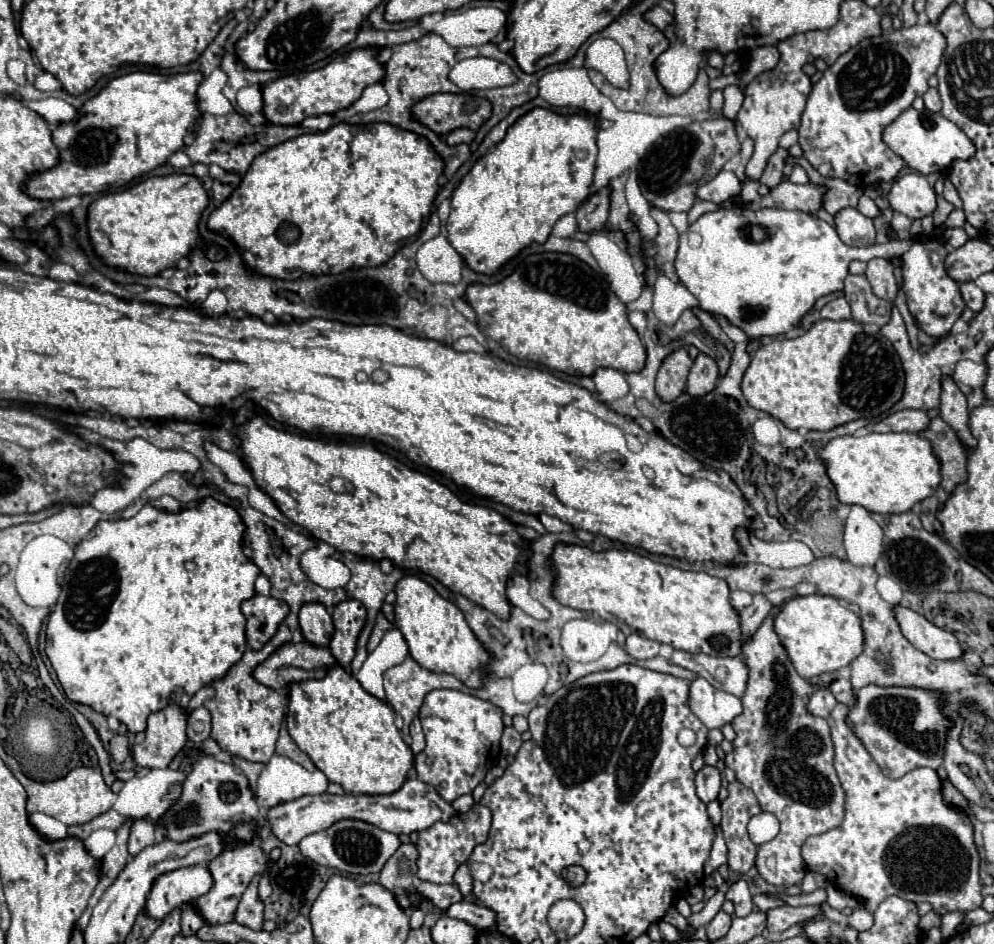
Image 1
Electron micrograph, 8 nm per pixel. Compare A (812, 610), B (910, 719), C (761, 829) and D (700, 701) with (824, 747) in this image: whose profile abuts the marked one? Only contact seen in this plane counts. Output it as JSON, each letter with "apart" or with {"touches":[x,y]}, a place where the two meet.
{"A":{"touches":[785,649]},"B":"apart","C":{"touches":[778,826]},"D":{"touches":[740,711]}}

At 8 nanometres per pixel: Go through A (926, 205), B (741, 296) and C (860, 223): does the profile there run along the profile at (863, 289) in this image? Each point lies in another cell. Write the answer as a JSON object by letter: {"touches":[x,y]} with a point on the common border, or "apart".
{"A":"apart","B":{"touches":[843,281]},"C":"apart"}

